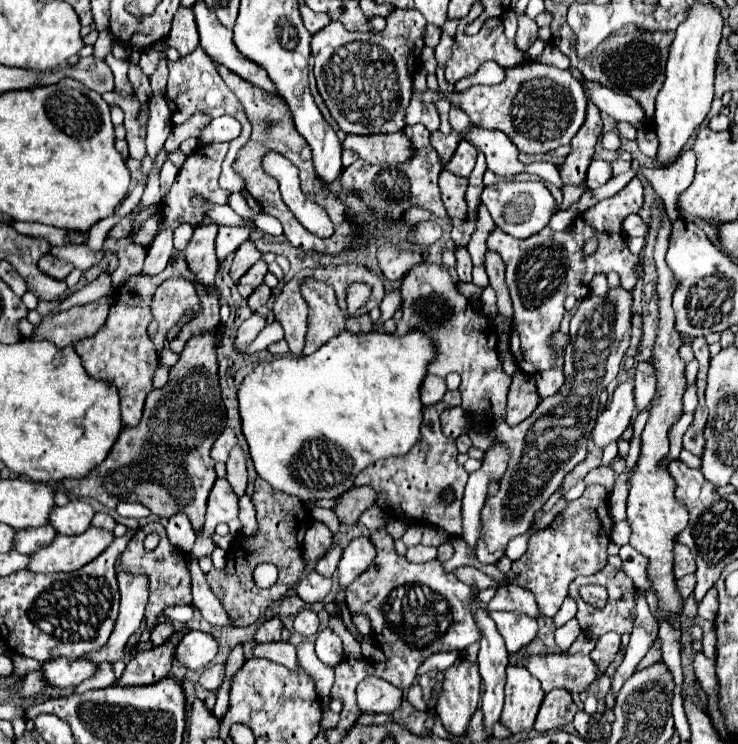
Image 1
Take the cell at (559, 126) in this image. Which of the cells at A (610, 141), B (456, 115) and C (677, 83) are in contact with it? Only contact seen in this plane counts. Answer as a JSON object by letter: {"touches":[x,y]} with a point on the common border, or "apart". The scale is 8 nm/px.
{"A":"apart","B":{"touches":[465,112]},"C":"apart"}

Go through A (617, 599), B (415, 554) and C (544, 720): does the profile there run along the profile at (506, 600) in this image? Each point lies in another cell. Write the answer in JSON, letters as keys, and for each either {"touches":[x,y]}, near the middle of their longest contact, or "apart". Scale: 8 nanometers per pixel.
{"A":"apart","B":"apart","C":"apart"}

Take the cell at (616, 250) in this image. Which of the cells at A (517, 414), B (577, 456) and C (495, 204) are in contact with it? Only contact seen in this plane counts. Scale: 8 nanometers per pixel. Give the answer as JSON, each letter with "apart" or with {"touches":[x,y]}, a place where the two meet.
{"A":{"touches":[525,372]},"B":{"touches":[564,359]},"C":{"touches":[518,237]}}

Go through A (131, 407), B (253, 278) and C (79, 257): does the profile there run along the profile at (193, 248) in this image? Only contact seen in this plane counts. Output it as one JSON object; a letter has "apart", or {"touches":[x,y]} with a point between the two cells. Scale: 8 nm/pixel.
{"A":{"touches":[194,271]},"B":"apart","C":"apart"}

